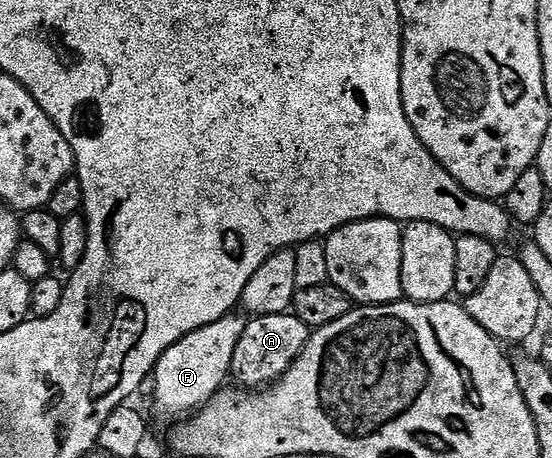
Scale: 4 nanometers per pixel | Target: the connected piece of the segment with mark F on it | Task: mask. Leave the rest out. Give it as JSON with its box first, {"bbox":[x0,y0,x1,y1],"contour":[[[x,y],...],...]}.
{"bbox":[151,312,249,425],"contour":[[[231,312],[199,331],[189,332],[160,356],[151,374],[153,415],[159,422],[173,425],[184,420],[224,386],[232,372],[235,347],[249,322],[244,314],[239,314]]]}

